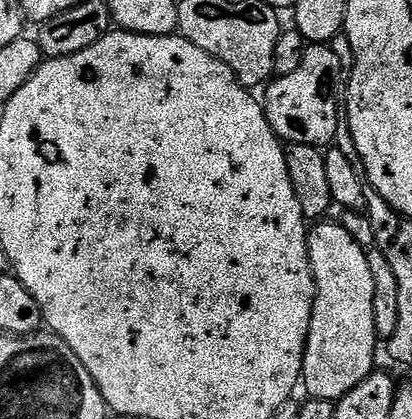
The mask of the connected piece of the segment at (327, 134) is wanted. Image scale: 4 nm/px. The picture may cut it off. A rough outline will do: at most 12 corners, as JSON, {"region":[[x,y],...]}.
{"region":[[311,43],[265,88],[283,144],[333,144],[344,64]]}

